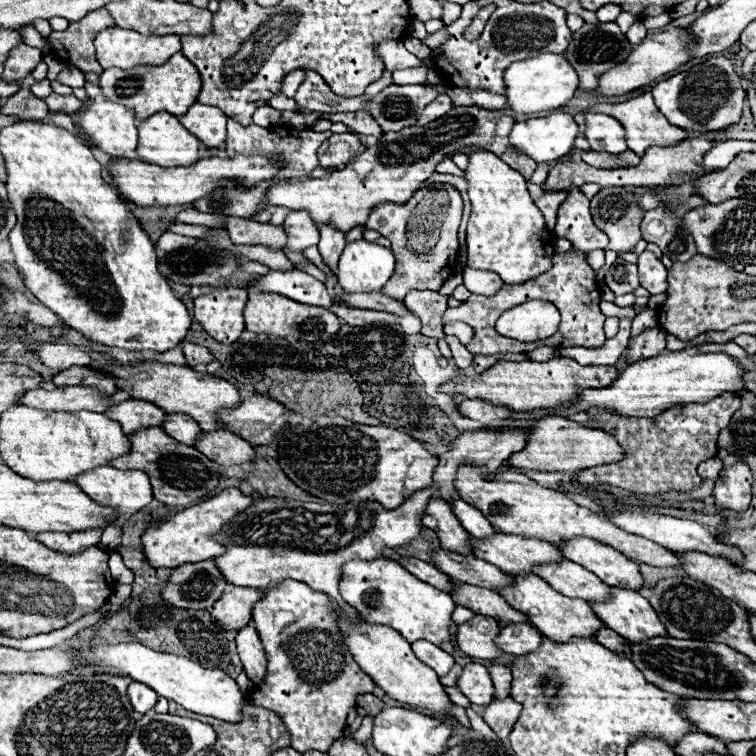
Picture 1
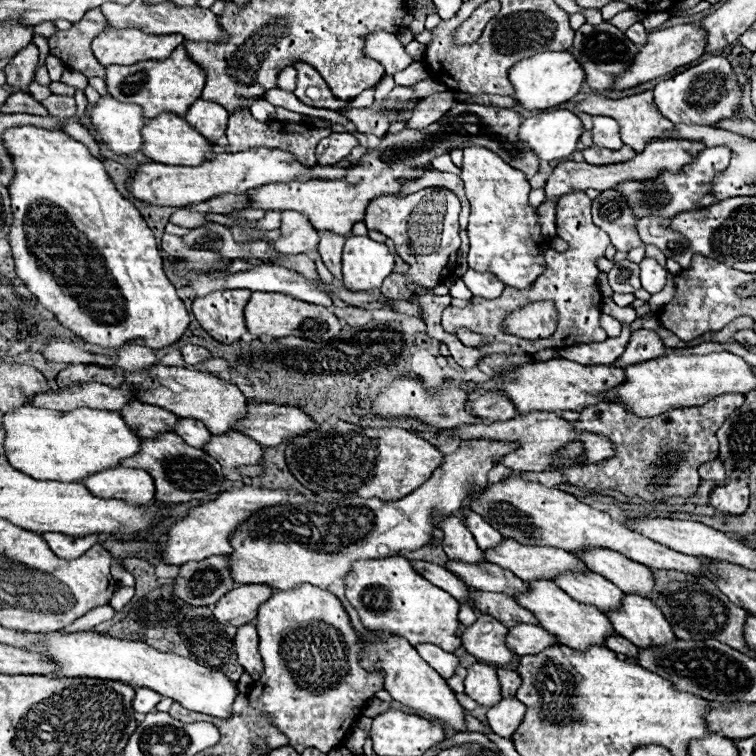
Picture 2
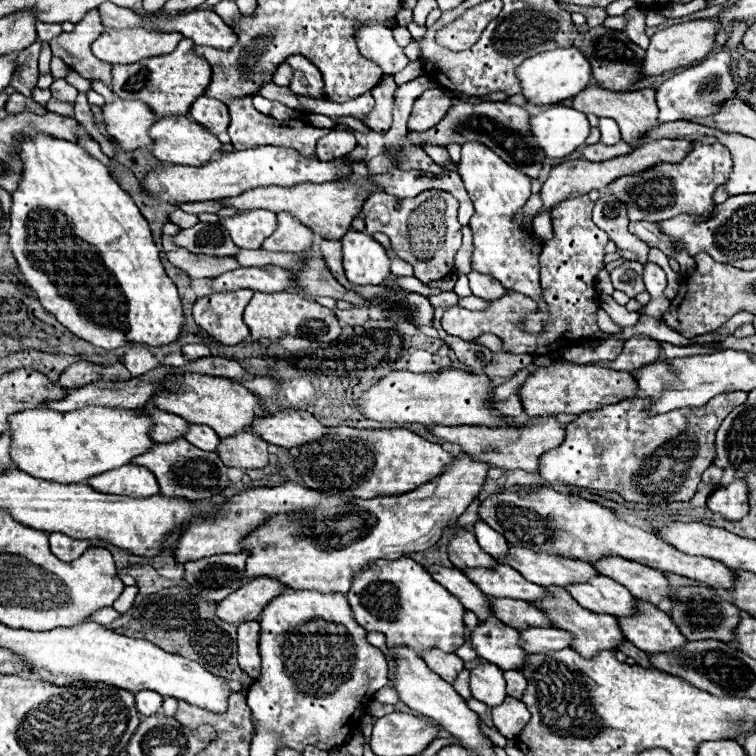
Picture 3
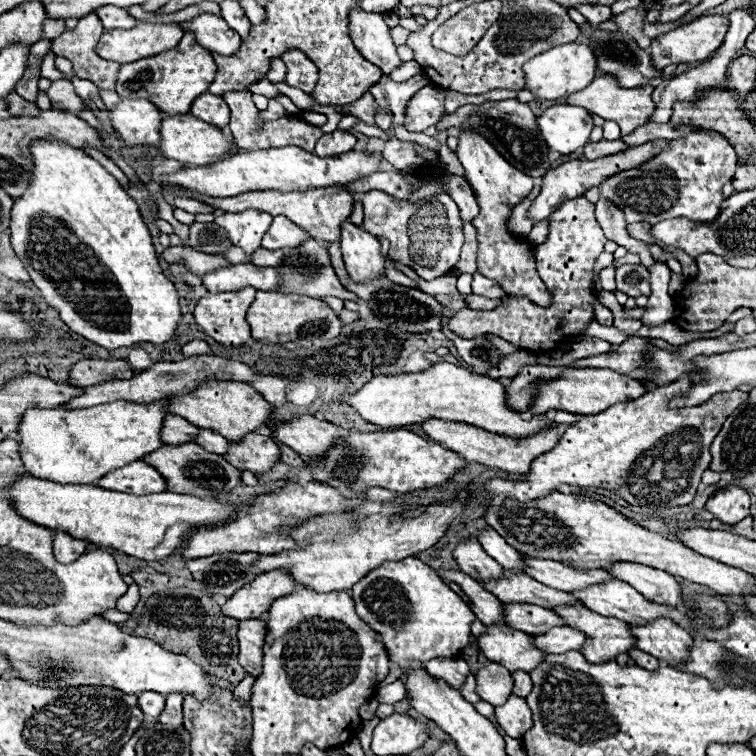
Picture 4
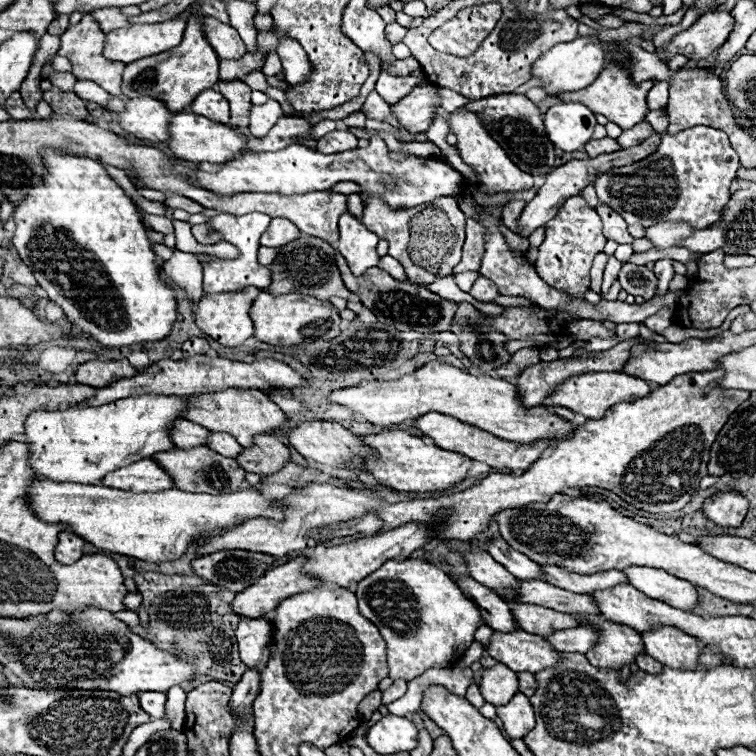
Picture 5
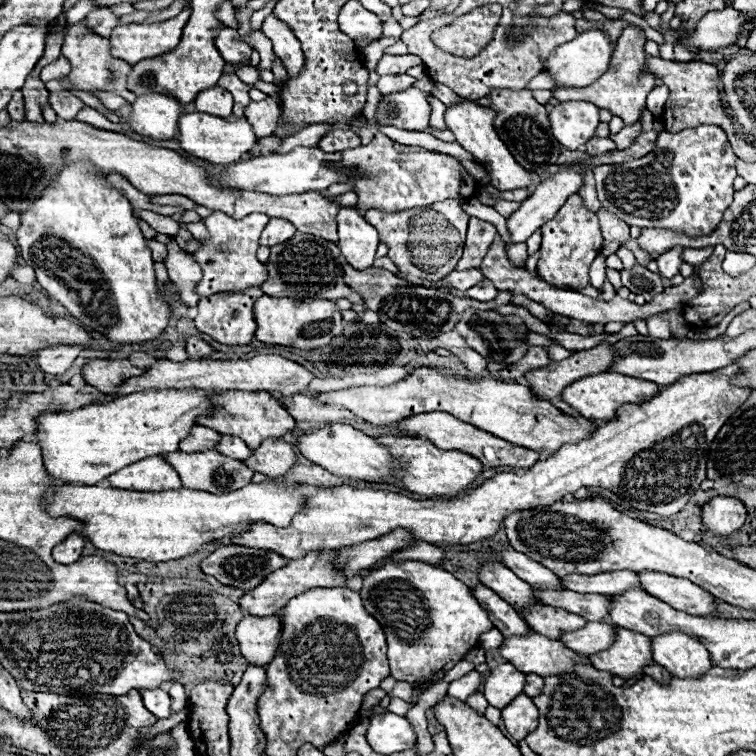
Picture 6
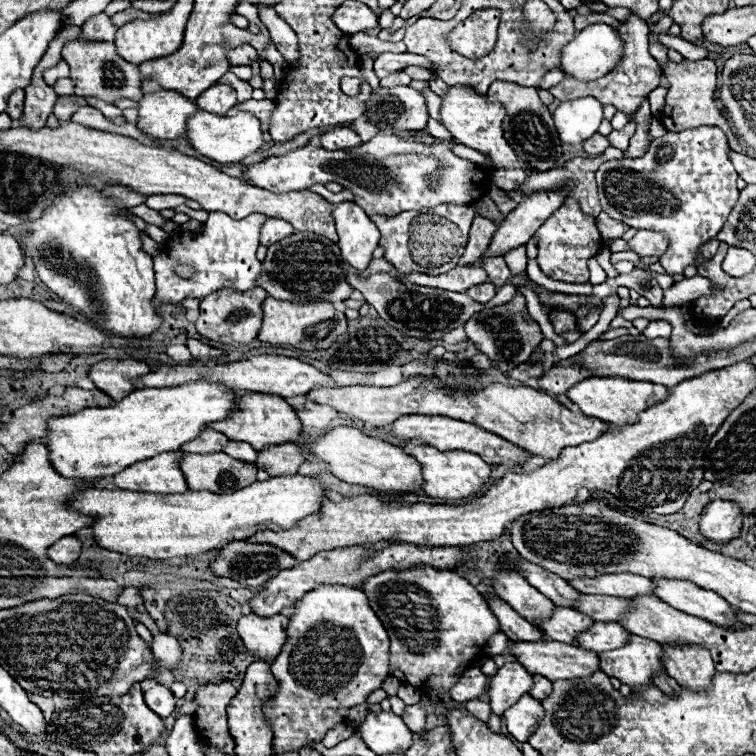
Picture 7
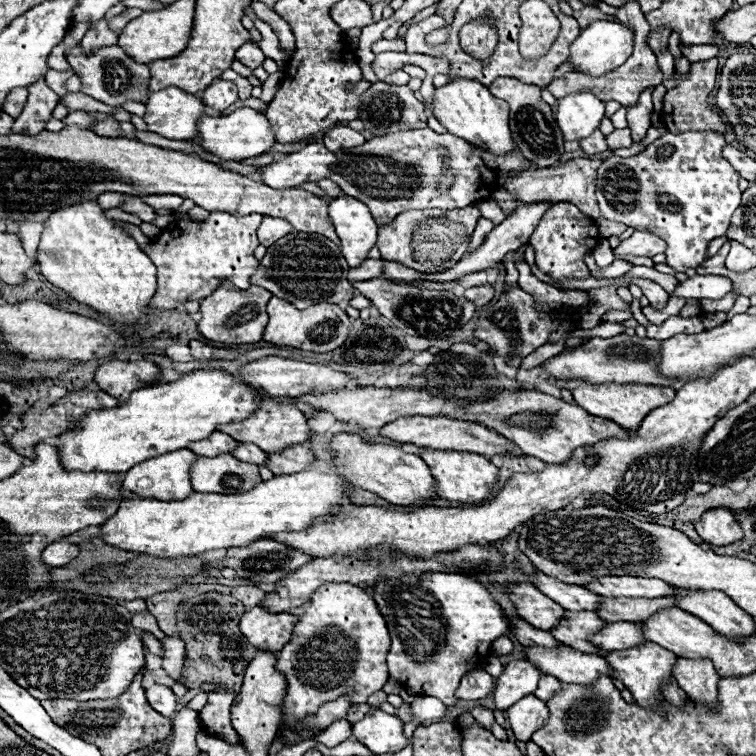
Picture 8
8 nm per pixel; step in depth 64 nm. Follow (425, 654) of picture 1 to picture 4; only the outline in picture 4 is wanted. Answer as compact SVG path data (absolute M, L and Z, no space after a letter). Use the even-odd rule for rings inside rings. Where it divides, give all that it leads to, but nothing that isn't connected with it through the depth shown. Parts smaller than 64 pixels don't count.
M434 658L426 664L426 672L432 678L444 680L450 688L460 690L466 682L466 676L470 674L468 662L462 658Z

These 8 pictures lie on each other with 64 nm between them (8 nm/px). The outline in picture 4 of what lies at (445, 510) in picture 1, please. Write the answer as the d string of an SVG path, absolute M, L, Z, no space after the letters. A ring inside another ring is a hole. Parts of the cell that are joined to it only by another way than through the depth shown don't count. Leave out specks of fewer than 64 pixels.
M466 540L458 544L454 550L454 558L460 564L460 570L470 574L478 582L498 580L504 576L502 566L494 558L484 554L478 540Z

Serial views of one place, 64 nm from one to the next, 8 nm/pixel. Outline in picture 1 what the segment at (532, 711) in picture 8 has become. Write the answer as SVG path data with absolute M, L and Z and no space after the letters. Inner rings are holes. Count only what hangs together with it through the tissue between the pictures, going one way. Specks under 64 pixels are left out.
M512 698L494 700L492 704L486 706L484 720L502 740L506 740L508 734L512 732L512 726L516 724L516 718L520 716L520 712L522 712L522 706Z

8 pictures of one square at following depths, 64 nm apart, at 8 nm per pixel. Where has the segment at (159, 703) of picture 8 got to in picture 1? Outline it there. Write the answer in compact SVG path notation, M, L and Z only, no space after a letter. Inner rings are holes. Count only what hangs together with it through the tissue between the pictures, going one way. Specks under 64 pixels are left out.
M132 682L128 686L128 696L130 696L132 708L136 712L140 712L140 714L146 714L148 710L152 710L156 706L156 702L158 702L158 694L152 688L148 688L148 686L140 684L140 682Z

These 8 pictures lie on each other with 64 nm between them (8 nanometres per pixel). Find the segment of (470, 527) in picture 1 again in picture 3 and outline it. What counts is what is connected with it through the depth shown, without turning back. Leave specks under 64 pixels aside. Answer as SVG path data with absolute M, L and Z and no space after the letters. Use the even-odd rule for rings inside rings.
M478 520L474 524L474 534L478 538L478 544L484 552L488 552L492 558L496 560L504 560L506 554L508 554L508 542L504 540L502 534L496 534L496 530L492 530L486 522Z

